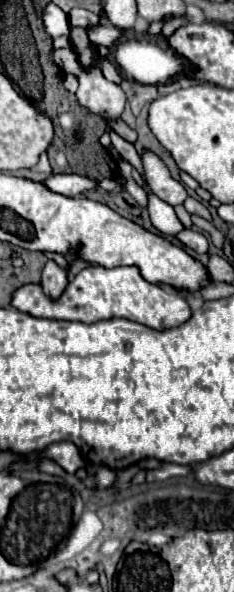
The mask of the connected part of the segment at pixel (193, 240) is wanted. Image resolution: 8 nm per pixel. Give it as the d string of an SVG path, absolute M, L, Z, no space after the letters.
M185 228L185 230L181 230L179 234L177 234L177 238L187 246L187 248L191 248L191 250L195 250L197 254L203 254L203 252L207 252L207 238L205 238L205 234L201 234L201 232L197 232L197 230L191 230L191 228Z

